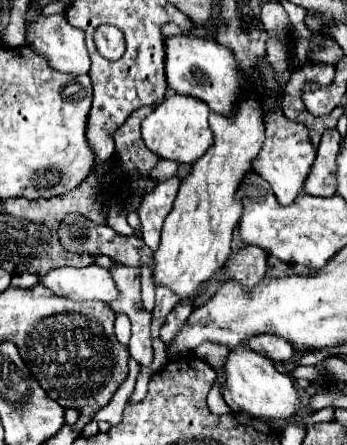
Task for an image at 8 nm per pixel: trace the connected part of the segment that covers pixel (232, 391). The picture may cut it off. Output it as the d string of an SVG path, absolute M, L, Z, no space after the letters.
M239 346L229 352L223 364L223 378L225 378L225 384L221 388L223 398L235 414L261 418L261 420L273 418L273 422L279 422L301 412L299 394L293 388L289 376L277 372L269 358L265 358L263 354L255 354L245 346Z

